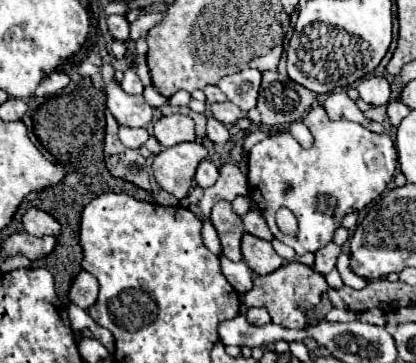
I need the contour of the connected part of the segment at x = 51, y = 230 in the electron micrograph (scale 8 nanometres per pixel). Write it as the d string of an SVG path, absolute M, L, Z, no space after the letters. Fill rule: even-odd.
M29 208L25 214L23 214L23 226L25 226L25 232L29 234L35 234L35 236L47 236L47 234L53 234L57 236L61 232L61 224L47 212L39 210L39 208Z

